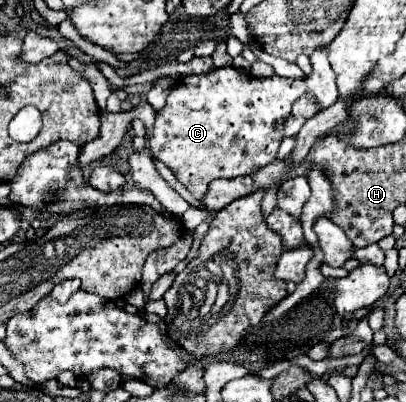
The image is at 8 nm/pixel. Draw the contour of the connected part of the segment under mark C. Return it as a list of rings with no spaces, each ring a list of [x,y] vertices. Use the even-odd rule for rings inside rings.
[[[235,66],[215,68],[207,74],[183,76],[167,96],[165,108],[157,112],[153,134],[149,138],[151,154],[159,158],[197,200],[203,200],[211,180],[247,176],[275,160],[277,148],[283,140],[285,120],[291,114],[293,102],[303,94],[305,82],[299,78],[255,78],[245,70],[237,70]]]

